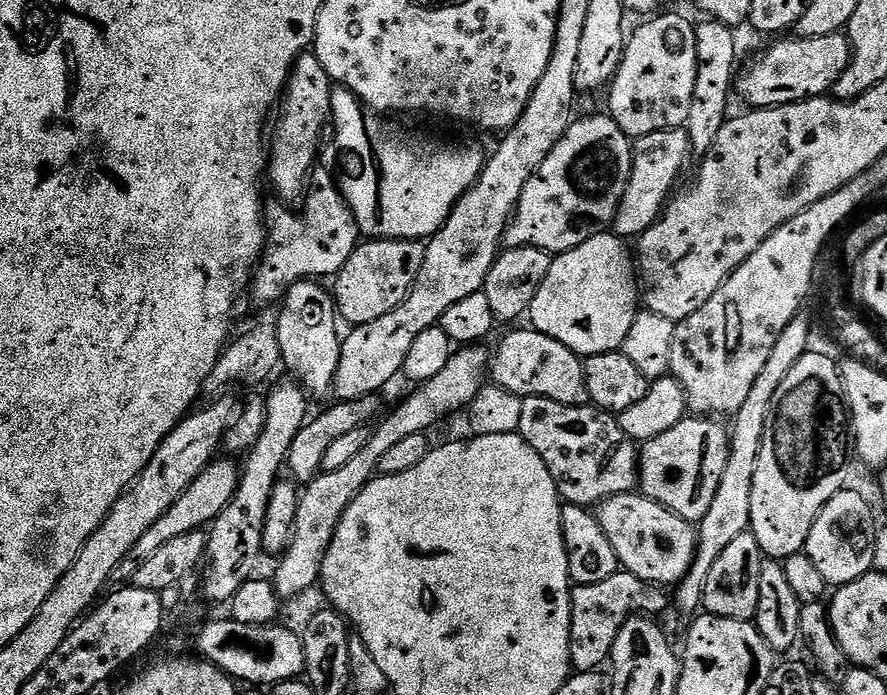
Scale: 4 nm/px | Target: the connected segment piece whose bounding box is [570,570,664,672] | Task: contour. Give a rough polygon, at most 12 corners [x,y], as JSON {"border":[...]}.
{"border":[[623,570],[572,589],[578,672],[607,665],[629,616],[664,608],[659,587]]}

